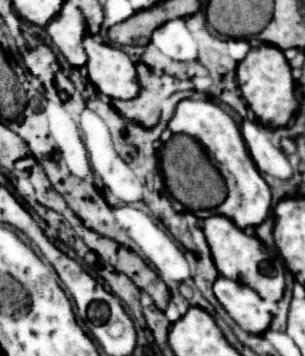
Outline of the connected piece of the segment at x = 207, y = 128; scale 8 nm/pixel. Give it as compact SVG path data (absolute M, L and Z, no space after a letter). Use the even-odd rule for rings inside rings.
M181 100L161 140L167 142L173 134L193 136L205 148L209 160L217 166L217 170L225 178L229 194L227 194L227 200L217 208L219 214L231 218L241 230L249 226L259 226L267 218L271 210L271 188L259 174L255 162L251 160L239 126L223 108L219 108L211 100Z

